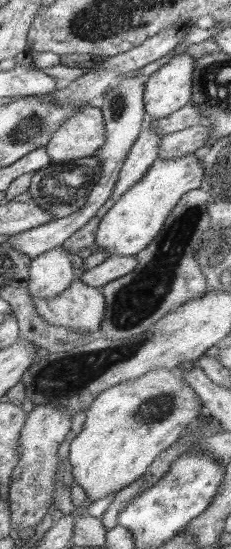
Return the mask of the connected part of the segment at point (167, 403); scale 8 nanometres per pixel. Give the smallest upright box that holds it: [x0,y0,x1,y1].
[68,369,206,502]

